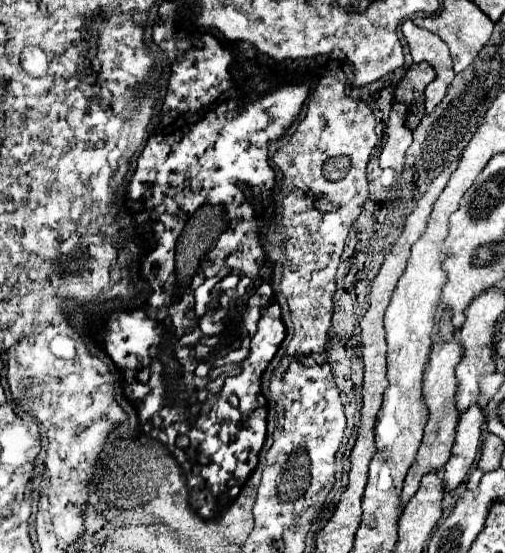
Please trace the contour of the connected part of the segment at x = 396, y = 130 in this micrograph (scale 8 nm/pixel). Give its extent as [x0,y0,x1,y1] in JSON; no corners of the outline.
[378,103,412,173]

